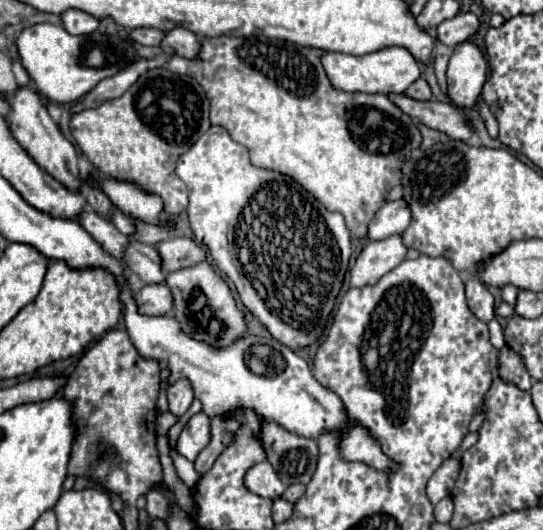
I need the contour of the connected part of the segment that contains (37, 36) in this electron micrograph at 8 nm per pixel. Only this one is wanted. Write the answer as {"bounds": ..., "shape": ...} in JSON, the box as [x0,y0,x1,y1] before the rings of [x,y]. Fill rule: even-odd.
{"bounds":[16,24,138,104],"shape":[[[34,24],[26,28],[18,36],[16,46],[22,66],[30,74],[36,90],[58,104],[80,100],[100,80],[116,74],[138,58],[136,50],[132,48],[132,42],[126,36],[106,36],[100,32],[88,36],[72,36],[62,26],[52,24]],[[86,56],[102,56],[102,66],[88,64]]]}

